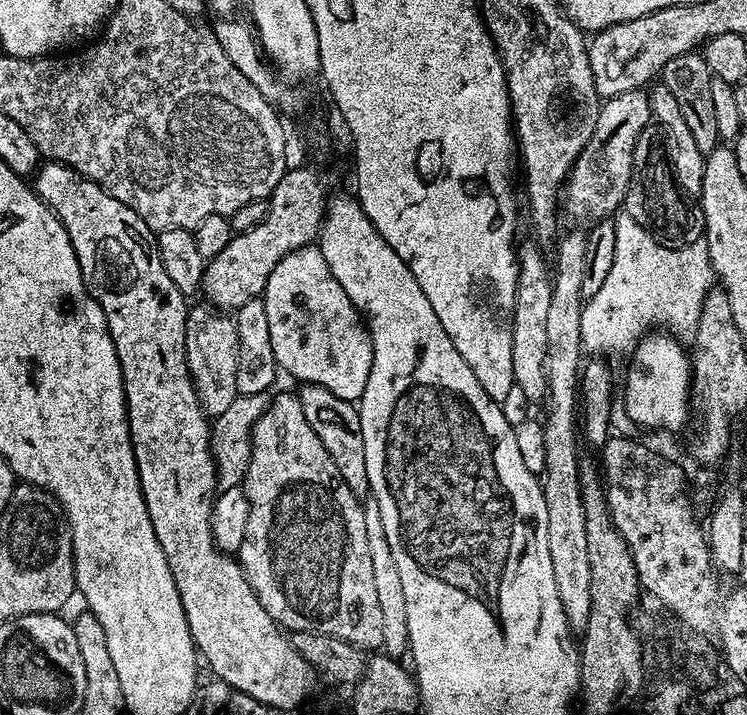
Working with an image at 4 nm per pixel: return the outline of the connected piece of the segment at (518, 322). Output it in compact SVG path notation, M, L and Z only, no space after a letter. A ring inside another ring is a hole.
M521 243L518 248L518 286L516 301L512 311L512 345L510 358L514 362L512 383L528 400L543 401L548 394L546 378L546 321L550 311L550 294L552 293L552 277L550 266L544 262L541 249L535 243Z

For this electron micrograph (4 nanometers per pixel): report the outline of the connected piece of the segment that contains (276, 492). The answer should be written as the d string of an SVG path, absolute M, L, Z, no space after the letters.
M299 395L280 396L277 400L275 397L252 428L250 466L242 487L250 502L250 519L246 522L246 538L242 538L238 563L266 614L289 633L330 634L365 650L379 649L382 610L374 587L364 509L350 486L346 486L338 466L334 466L334 458L326 454L318 434L310 430Z

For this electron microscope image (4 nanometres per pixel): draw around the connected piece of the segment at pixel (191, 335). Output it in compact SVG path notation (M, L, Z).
M193 303L186 318L186 362L200 399L209 417L215 418L229 409L238 394L238 330L231 315L207 303Z

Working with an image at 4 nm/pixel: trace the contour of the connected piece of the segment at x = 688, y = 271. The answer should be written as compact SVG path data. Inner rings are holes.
M621 211L613 219L613 226L615 233L614 262L611 263L610 274L607 275L606 282L599 287L598 292L583 301L580 310L580 342L583 351L585 353L598 351L603 344L611 342L612 336L640 338L649 330L656 329L667 330L677 338L695 337L704 299L708 297L714 284L714 273L711 258L708 257L706 240L701 238L681 248L659 244L625 211Z

